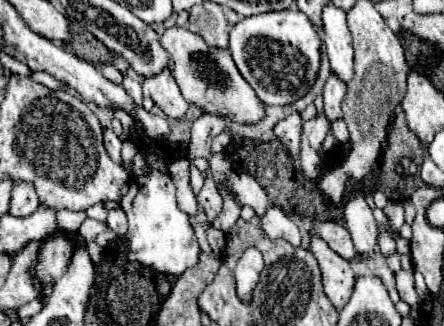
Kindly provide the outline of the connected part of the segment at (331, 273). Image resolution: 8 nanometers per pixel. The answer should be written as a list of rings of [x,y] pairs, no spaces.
[[[312,236],[310,250],[318,258],[322,270],[322,284],[328,300],[336,306],[336,310],[340,310],[350,300],[354,288],[354,274],[350,262],[330,250],[330,246],[316,236]]]

